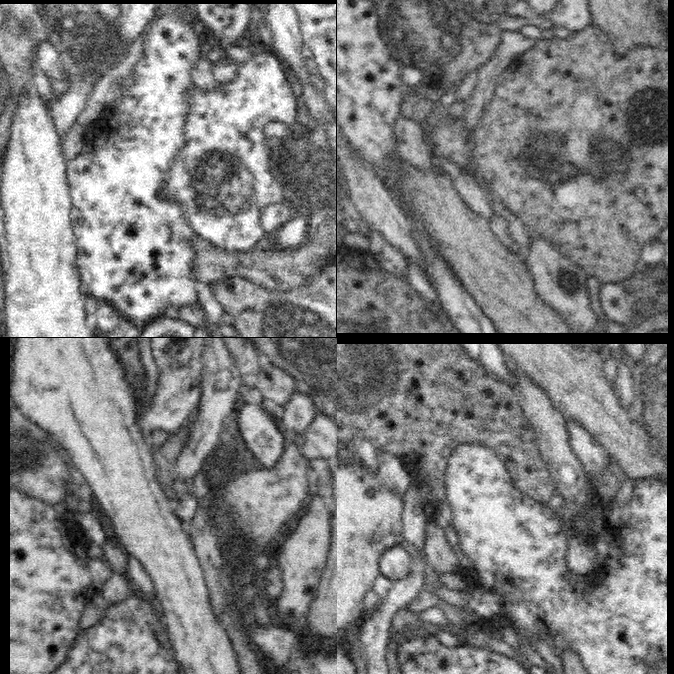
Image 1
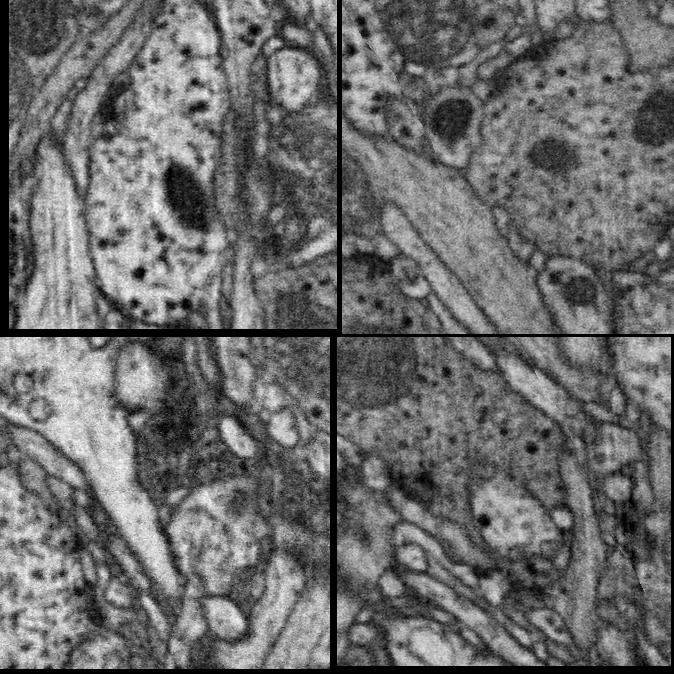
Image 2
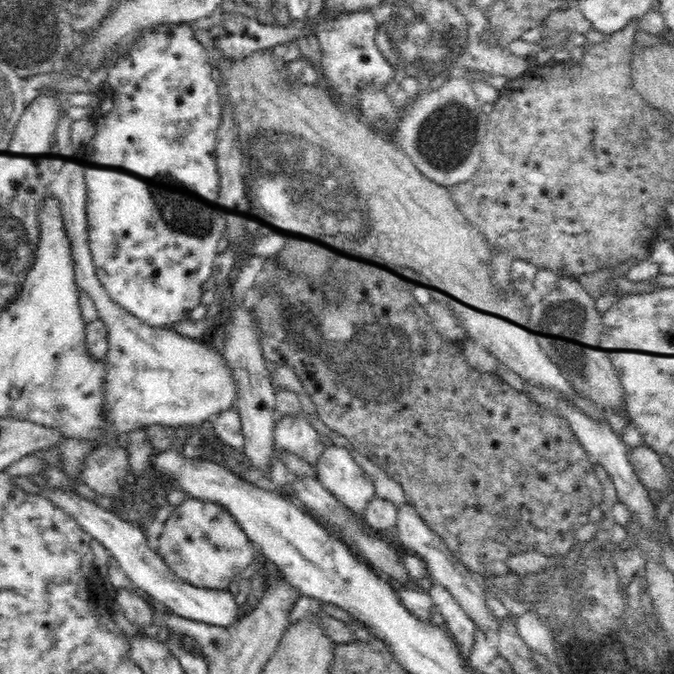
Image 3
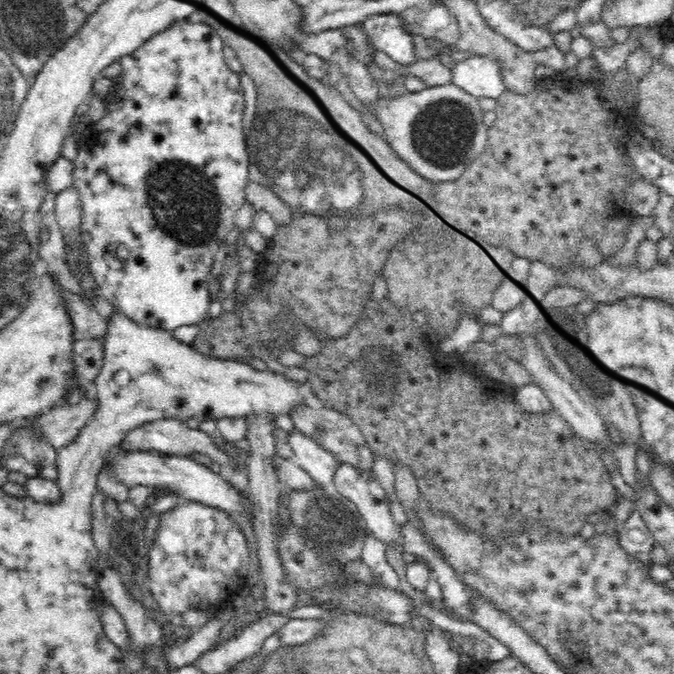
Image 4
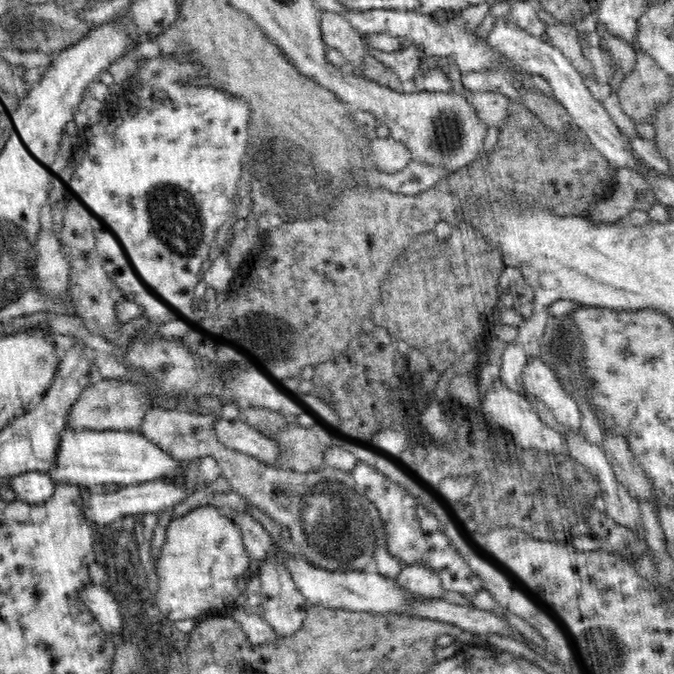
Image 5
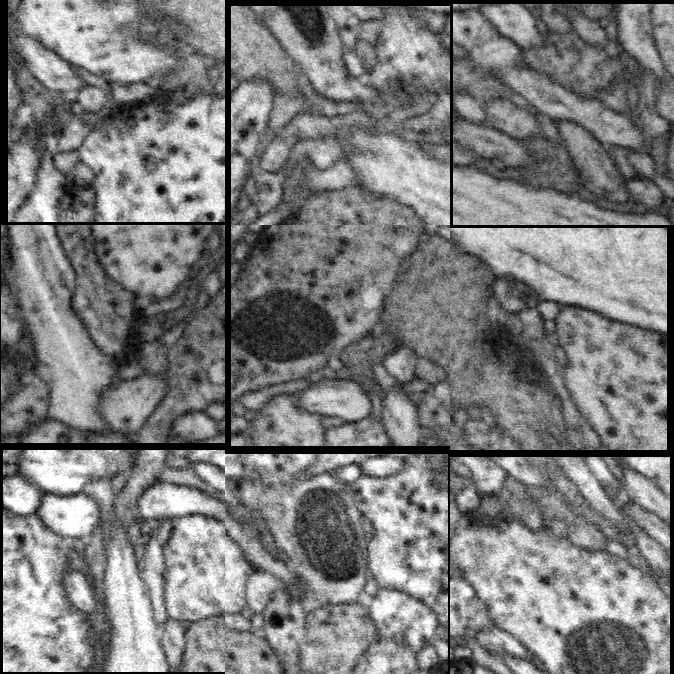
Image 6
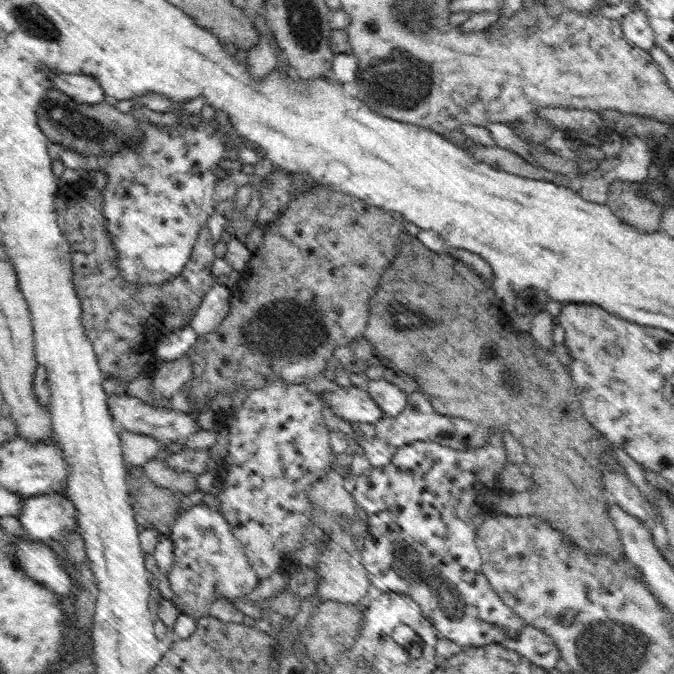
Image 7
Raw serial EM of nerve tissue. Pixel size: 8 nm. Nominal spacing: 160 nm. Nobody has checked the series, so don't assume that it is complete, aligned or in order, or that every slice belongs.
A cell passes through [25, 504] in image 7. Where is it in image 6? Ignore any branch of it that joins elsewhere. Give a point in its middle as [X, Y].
[72, 516]

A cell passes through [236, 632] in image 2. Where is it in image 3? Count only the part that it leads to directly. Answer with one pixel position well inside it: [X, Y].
[125, 542]

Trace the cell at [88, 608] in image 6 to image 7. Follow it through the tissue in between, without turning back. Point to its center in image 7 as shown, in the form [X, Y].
[41, 564]

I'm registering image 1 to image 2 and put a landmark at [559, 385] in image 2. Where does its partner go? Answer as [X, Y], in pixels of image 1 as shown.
[558, 406]

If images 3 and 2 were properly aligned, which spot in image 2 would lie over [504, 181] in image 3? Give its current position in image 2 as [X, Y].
[507, 165]

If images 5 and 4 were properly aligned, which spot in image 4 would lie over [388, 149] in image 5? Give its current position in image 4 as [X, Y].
[386, 153]

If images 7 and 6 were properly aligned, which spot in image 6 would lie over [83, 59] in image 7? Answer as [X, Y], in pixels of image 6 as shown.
[90, 56]

